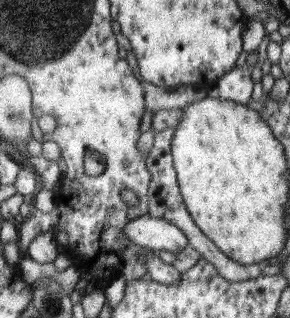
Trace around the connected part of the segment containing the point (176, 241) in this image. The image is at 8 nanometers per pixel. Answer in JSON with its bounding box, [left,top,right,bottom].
[124,214,188,254]

